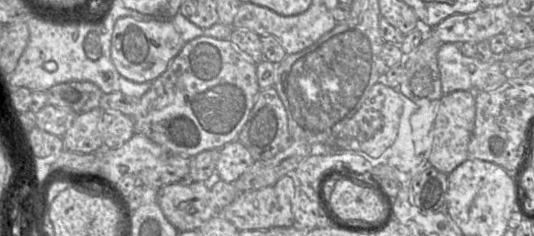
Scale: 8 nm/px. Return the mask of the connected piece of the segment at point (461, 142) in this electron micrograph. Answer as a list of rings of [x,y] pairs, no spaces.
[[[459,90],[442,97],[437,107],[432,131],[432,146],[428,157],[431,166],[448,175],[469,158],[468,145],[474,128],[475,116],[474,91]]]

